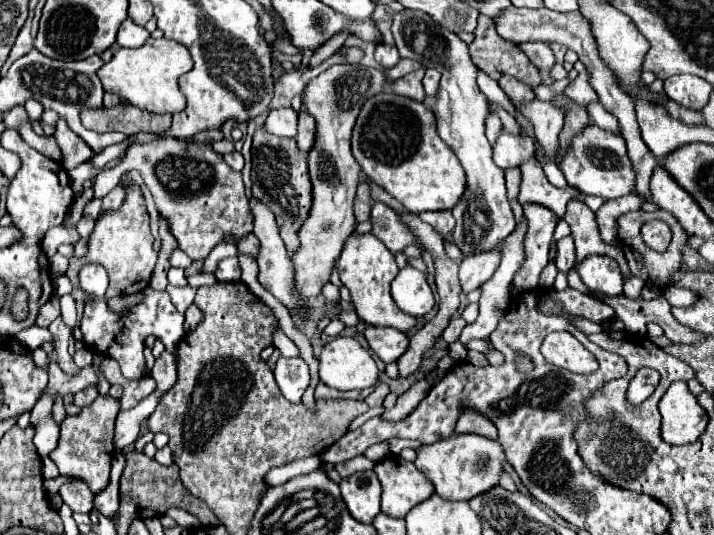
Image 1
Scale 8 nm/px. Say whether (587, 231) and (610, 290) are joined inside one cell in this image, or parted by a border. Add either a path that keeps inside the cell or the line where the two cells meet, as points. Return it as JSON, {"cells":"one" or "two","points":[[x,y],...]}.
{"cells":"two","points":[[576,263],[581,263],[591,254],[612,256],[621,267],[624,282]]}

